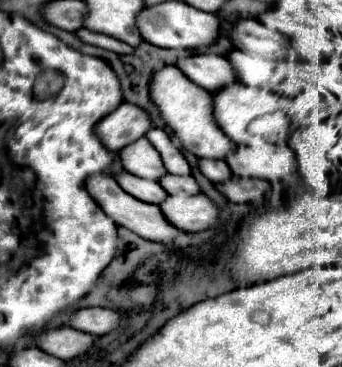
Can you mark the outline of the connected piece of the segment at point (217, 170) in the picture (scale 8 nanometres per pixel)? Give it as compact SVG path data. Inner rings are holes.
M200 160L200 172L214 184L222 184L226 180L232 178L232 170L228 168L226 164L226 170L224 170L224 160Z

